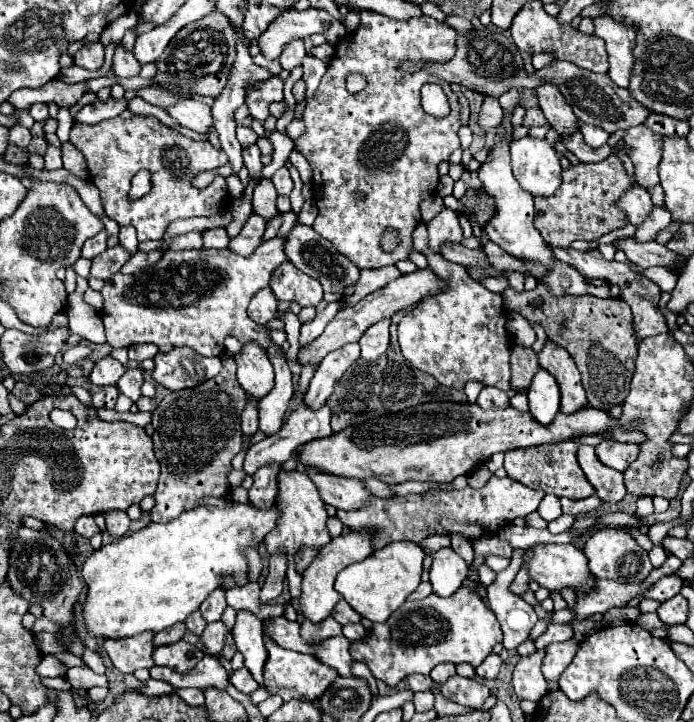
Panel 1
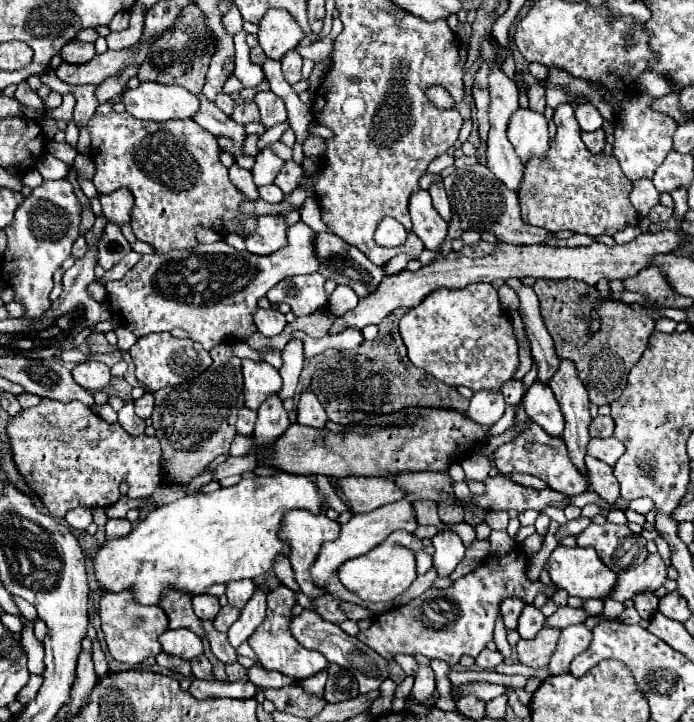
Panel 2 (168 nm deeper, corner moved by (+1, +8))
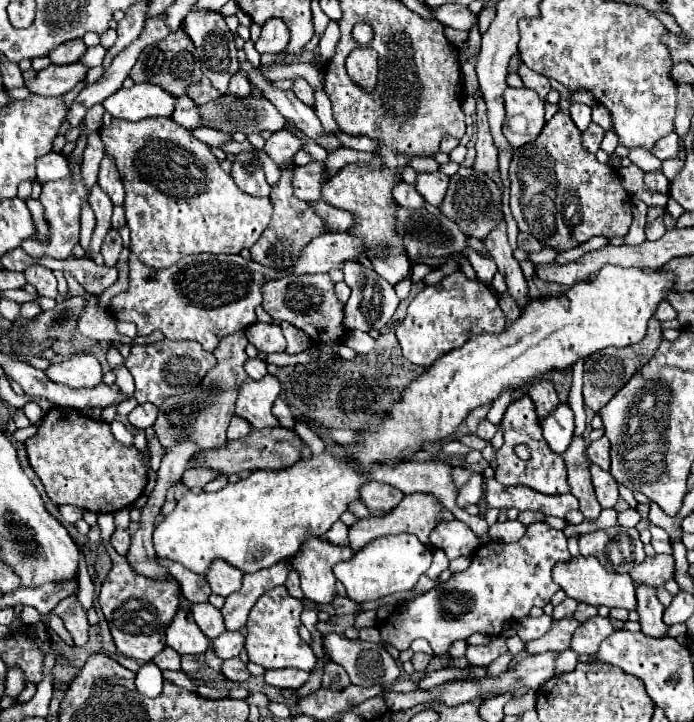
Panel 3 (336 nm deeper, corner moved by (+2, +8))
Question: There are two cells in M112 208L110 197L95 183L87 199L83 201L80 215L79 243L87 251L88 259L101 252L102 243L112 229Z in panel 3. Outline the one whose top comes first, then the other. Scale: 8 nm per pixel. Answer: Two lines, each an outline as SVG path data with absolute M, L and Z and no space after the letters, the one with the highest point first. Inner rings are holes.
M97 183L90 190L86 201L90 203L90 207L95 214L94 231L89 243L89 251L86 254L88 259L92 259L94 254L101 252L102 243L106 239L108 231L112 229L110 221L113 205L110 197L100 189Z
M83 201L80 215L81 231L79 231L79 243L85 251L89 251L89 243L95 225L95 214L90 207L90 203Z

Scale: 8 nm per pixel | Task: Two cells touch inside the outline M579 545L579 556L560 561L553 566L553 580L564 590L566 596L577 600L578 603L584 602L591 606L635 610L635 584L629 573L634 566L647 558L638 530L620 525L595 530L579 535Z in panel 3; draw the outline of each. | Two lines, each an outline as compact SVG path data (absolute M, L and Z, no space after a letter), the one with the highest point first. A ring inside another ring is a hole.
M616 525L588 532L579 535L579 545L580 555L596 556L604 568L616 574L630 573L647 558L636 528Z
M582 555L571 557L568 561L560 561L552 570L553 580L564 590L566 596L584 602L591 606L606 606L607 608L622 608L626 611L635 610L637 606L635 584L629 573L616 574L600 564L596 556Z

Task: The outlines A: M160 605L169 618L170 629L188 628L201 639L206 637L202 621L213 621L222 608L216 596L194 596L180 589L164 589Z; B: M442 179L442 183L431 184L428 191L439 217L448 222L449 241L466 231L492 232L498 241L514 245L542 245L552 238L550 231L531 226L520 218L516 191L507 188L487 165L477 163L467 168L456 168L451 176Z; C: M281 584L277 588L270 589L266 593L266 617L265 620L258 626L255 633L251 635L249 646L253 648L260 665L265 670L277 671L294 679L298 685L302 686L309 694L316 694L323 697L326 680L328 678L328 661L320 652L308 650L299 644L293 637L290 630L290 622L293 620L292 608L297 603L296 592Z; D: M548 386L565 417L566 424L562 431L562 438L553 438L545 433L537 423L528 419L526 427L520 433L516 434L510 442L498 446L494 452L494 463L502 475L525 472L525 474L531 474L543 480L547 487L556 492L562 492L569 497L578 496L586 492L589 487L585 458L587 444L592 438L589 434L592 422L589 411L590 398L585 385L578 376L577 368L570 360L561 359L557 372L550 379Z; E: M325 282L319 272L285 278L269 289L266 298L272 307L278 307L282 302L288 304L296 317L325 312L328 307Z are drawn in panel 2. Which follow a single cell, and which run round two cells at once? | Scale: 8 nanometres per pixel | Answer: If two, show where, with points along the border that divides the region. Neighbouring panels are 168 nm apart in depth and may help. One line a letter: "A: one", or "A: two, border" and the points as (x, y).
A: two, border (195, 596), (191, 600), (191, 607), (194, 614), (201, 621)
B: two, border (442, 182), (450, 206), (450, 219), (448, 223)
C: two, border (325, 669), (323, 668), (297, 682)
D: two, border (562, 438), (568, 458), (586, 477)
E: one

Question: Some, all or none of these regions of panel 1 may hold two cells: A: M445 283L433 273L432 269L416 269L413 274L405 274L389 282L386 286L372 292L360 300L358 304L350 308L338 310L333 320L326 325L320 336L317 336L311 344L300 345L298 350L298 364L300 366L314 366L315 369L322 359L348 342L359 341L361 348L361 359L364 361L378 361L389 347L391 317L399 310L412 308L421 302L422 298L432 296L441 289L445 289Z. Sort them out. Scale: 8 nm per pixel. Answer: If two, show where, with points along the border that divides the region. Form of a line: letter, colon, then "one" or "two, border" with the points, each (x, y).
A: two, border (390, 317), (376, 321), (359, 340)

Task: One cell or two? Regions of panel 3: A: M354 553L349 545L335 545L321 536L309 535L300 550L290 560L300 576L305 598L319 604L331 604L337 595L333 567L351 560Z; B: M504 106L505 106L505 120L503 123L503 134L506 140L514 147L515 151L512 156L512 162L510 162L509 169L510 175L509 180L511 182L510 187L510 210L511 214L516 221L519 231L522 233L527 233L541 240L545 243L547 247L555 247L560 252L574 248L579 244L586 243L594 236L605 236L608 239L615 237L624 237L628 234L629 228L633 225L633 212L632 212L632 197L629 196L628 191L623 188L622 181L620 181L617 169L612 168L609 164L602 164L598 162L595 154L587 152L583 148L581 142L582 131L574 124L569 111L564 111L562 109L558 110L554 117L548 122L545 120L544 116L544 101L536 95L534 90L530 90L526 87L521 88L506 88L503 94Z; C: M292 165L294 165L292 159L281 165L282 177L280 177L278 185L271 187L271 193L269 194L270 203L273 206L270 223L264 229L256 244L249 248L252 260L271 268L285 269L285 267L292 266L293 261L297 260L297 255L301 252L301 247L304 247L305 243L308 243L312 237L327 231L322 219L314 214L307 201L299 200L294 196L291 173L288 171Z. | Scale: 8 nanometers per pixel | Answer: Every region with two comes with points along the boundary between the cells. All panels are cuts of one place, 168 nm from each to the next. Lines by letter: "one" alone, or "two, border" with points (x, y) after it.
A: one
B: two, border (546, 120), (534, 141), (530, 141), (515, 149)
C: one

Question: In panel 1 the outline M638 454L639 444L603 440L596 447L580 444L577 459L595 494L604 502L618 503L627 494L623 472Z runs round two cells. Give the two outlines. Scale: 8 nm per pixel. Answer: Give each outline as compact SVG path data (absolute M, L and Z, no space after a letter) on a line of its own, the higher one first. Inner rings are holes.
M603 440L595 447L600 462L610 469L624 472L638 458L639 444L622 443L614 440Z
M579 445L578 463L586 475L587 482L593 486L595 494L604 502L618 503L627 494L623 481L623 473L600 462L595 446Z

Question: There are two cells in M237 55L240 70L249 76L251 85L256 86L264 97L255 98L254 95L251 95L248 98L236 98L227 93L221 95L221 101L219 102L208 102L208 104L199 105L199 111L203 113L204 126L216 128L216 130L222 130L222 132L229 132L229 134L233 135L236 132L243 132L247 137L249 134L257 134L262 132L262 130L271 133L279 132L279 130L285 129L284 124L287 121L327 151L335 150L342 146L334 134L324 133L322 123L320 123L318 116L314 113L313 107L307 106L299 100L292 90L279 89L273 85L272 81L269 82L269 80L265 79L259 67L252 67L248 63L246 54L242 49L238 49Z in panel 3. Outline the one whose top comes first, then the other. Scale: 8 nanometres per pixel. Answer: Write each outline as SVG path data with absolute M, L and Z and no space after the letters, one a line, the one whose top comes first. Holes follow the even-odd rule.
M242 49L237 52L239 59L239 67L242 72L249 76L251 85L256 86L269 102L288 123L292 123L296 129L300 129L303 134L316 141L320 147L325 148L327 151L338 149L341 147L340 141L335 138L334 134L325 134L322 128L322 123L314 109L307 106L293 94L292 90L282 90L275 87L269 80L265 79L259 67L252 67L246 59L246 54Z
M230 94L221 95L221 101L199 105L203 113L203 124L222 132L235 134L243 132L257 134L266 130L271 133L285 129L286 119L266 98L236 98Z

